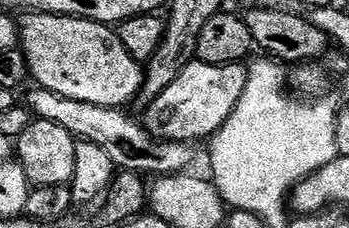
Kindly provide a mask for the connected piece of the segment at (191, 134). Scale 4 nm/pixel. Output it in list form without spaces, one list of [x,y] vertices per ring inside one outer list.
[[[193,62],[154,98],[152,104],[143,109],[142,123],[146,131],[156,140],[170,142],[207,141],[216,135],[217,130],[230,118],[230,114],[238,106],[242,94],[246,90],[248,70],[243,63],[201,64]]]

